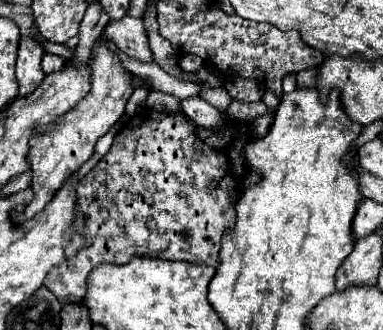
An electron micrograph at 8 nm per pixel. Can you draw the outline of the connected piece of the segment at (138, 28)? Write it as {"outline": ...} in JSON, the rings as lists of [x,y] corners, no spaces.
{"outline":[[[122,17],[120,21],[110,21],[104,29],[106,37],[120,49],[124,51],[130,59],[138,61],[154,61],[152,59],[152,49],[148,43],[148,35],[144,29],[142,19],[134,17]]]}

